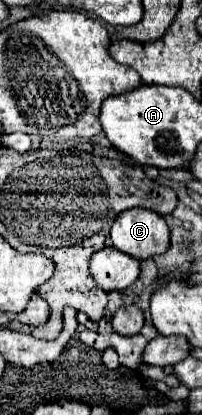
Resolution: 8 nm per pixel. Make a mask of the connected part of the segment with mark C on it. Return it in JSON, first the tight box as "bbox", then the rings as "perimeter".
{"bbox":[110,208,170,260],"perimeter":[[[130,208],[116,216],[110,238],[120,252],[146,260],[168,250],[170,228],[160,214],[146,208]]]}

